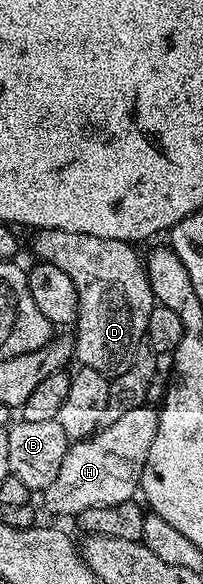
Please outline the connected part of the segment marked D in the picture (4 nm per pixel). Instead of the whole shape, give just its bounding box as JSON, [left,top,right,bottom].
[32,229,154,379]

